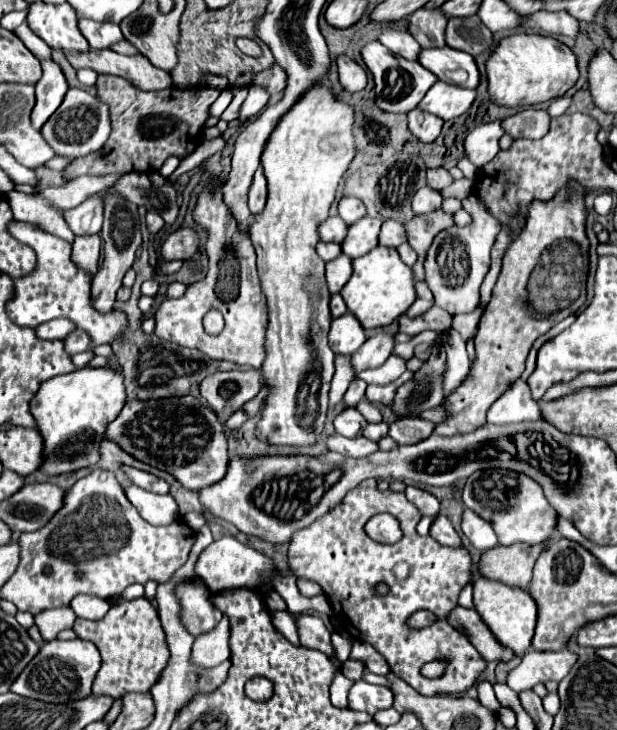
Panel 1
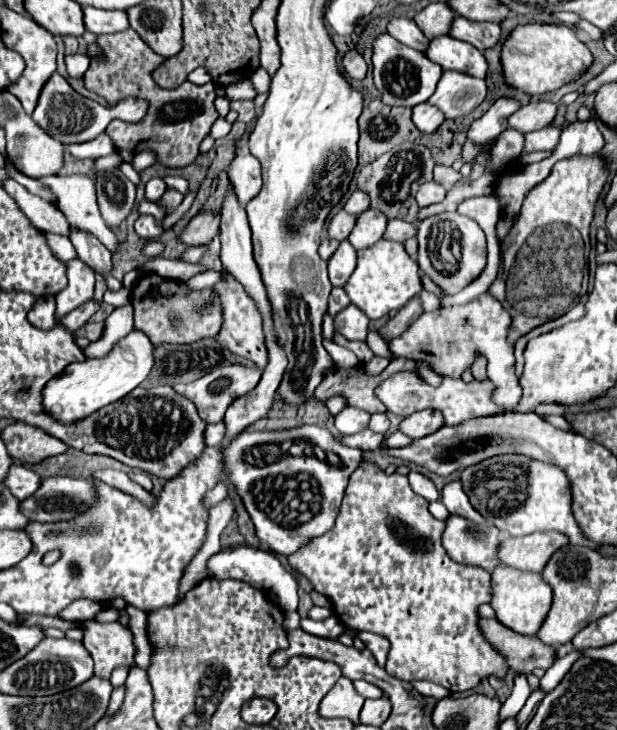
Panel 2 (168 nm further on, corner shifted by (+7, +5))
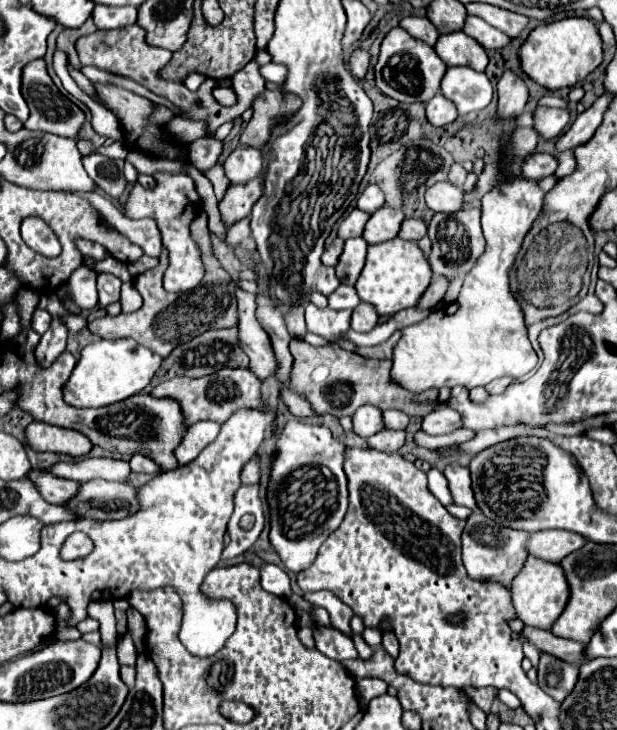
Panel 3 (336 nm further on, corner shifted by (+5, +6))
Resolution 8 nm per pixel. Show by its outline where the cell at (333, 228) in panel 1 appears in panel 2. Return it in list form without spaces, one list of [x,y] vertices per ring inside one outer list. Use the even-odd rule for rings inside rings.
[[[339,211],[339,213],[331,219],[331,223],[329,223],[329,227],[327,227],[327,235],[329,235],[331,239],[343,241],[343,239],[347,239],[349,233],[353,231],[355,221],[357,221],[357,215],[351,215],[351,213]]]

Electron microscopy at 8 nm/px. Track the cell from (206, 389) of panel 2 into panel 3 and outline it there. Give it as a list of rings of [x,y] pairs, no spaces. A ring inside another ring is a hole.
[[[223,368],[211,376],[203,378],[175,378],[165,380],[151,392],[157,398],[175,398],[181,402],[187,424],[195,424],[199,420],[223,422],[239,408],[259,408],[261,406],[261,380],[247,368]]]

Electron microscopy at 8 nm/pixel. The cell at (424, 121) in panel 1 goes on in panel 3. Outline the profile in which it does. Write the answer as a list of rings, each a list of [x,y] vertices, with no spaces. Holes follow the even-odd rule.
[[[441,94],[433,96],[429,102],[427,102],[427,120],[433,124],[433,126],[445,126],[449,122],[453,122],[457,118],[457,110],[455,106],[445,100]]]

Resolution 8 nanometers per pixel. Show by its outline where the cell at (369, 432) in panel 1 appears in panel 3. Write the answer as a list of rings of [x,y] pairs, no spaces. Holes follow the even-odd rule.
[[[385,410],[383,412],[383,422],[385,422],[385,428],[391,428],[391,430],[405,430],[407,422],[409,422],[409,416],[399,412],[399,410]]]

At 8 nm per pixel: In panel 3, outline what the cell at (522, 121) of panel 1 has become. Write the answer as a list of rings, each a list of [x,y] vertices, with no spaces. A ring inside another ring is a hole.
[[[537,106],[533,114],[533,128],[537,132],[543,132],[543,138],[555,138],[559,136],[567,124],[569,124],[569,112],[563,108],[547,108],[547,106]]]

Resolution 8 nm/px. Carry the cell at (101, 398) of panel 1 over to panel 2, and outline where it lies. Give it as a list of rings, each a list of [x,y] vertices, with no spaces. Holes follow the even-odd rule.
[[[131,331],[105,357],[85,359],[83,363],[71,363],[63,373],[53,377],[43,389],[45,411],[61,423],[73,423],[89,417],[97,409],[125,397],[137,385],[141,385],[153,369],[153,345],[141,331]]]

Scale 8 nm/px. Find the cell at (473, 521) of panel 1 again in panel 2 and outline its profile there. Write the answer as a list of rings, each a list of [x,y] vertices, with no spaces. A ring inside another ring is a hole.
[[[451,481],[443,487],[441,491],[441,501],[445,503],[445,507],[453,513],[453,515],[461,515],[467,517],[473,523],[485,523],[485,519],[481,517],[481,513],[477,513],[473,509],[473,505],[469,503],[469,497],[465,495],[463,487],[459,481]]]

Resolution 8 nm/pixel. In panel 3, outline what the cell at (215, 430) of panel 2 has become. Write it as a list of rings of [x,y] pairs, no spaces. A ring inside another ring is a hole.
[[[195,422],[189,430],[187,430],[187,438],[183,438],[183,442],[177,446],[175,456],[179,460],[179,464],[187,464],[189,460],[193,460],[205,446],[209,446],[217,434],[219,434],[219,424],[217,422]]]

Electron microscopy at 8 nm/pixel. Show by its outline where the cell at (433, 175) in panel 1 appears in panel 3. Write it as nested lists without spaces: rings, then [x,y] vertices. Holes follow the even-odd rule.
[[[453,164],[451,166],[451,170],[449,170],[449,176],[447,176],[447,180],[453,184],[453,186],[463,186],[463,182],[465,182],[465,176],[467,176],[467,172],[465,172],[465,168],[461,166],[461,164]]]

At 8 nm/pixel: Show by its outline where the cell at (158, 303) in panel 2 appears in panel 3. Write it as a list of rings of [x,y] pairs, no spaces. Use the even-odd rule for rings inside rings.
[[[201,210],[193,222],[191,222],[191,238],[195,240],[201,251],[205,276],[201,284],[183,294],[171,294],[163,288],[163,274],[169,266],[169,252],[163,248],[163,254],[159,258],[159,266],[143,272],[134,279],[135,287],[142,296],[143,303],[139,310],[131,314],[119,314],[119,316],[103,316],[93,322],[89,322],[89,332],[97,334],[99,338],[133,338],[139,344],[147,346],[149,350],[157,352],[159,356],[167,356],[175,346],[217,328],[231,328],[237,324],[237,304],[235,304],[235,282],[225,272],[219,262],[211,254],[209,244],[209,230],[207,230],[207,214]],[[185,320],[185,324],[181,324]]]

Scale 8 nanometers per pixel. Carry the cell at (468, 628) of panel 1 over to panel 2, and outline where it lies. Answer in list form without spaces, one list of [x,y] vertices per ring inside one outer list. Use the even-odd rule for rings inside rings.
[[[483,619],[481,631],[487,637],[487,641],[507,657],[515,673],[529,675],[535,667],[547,669],[551,661],[557,659],[557,655],[553,653],[555,647],[541,643],[537,637],[525,637],[513,633],[497,619]]]

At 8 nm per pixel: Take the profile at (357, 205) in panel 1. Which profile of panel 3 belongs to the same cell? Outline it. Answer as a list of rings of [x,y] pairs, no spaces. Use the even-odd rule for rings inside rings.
[[[367,186],[365,192],[357,198],[357,208],[363,212],[369,212],[369,214],[379,210],[383,204],[385,204],[383,192],[379,192],[379,188],[375,188],[375,186]]]

